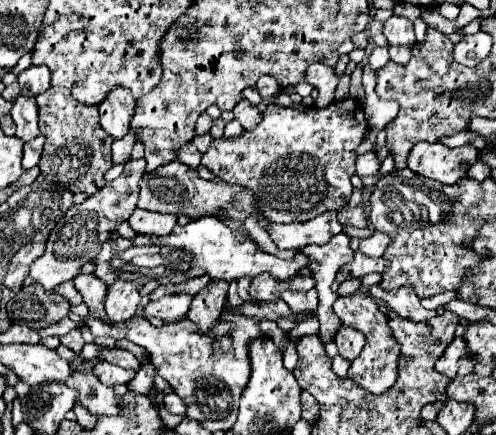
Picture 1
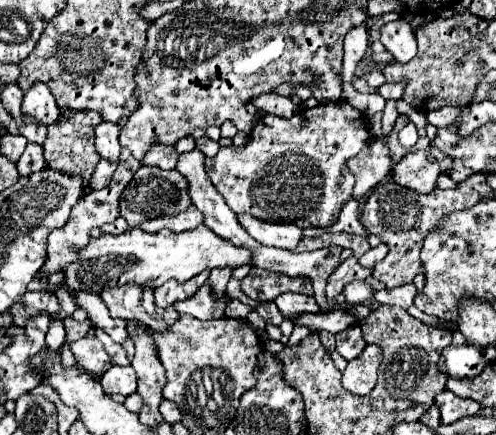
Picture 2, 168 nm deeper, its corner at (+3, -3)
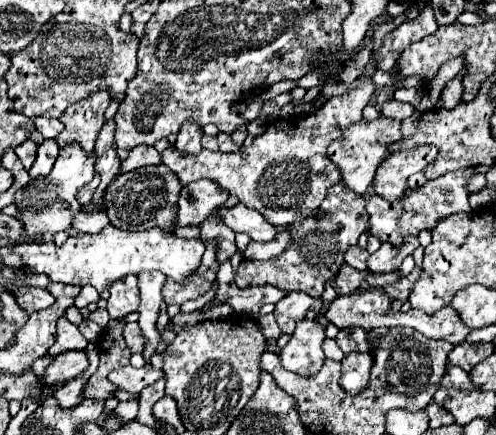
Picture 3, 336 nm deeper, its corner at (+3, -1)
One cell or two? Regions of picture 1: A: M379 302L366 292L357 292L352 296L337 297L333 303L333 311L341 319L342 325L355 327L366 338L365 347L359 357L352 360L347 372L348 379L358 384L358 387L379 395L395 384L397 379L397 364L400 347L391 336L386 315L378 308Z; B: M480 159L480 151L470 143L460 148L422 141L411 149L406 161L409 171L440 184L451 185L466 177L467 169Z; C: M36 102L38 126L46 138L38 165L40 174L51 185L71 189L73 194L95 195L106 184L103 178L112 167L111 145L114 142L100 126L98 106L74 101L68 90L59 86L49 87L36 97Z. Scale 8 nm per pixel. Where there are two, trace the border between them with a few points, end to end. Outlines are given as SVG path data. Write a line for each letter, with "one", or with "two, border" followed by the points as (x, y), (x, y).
A: one
B: one
C: one

